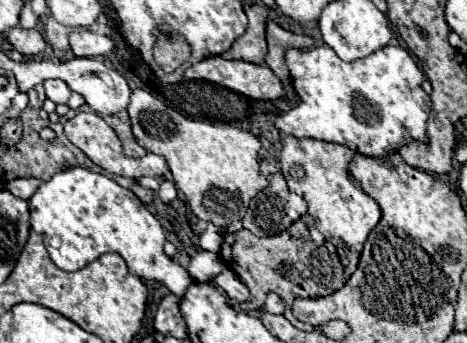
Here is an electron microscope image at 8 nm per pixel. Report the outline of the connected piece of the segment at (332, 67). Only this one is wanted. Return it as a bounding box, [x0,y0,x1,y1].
[274,46,432,160]

